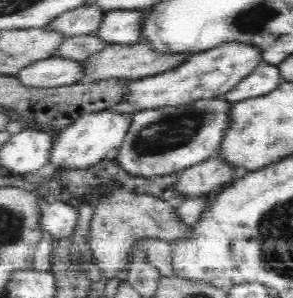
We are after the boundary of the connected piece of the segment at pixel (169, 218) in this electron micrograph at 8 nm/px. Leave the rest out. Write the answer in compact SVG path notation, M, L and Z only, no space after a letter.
M120 187L106 191L94 205L95 211L90 221L89 249L92 249L94 263L100 269L102 279L112 279L122 275L122 269L127 269L128 247L144 238L162 239L166 241L188 241L196 229L182 222L177 215L176 206L158 199L153 195L134 195Z

